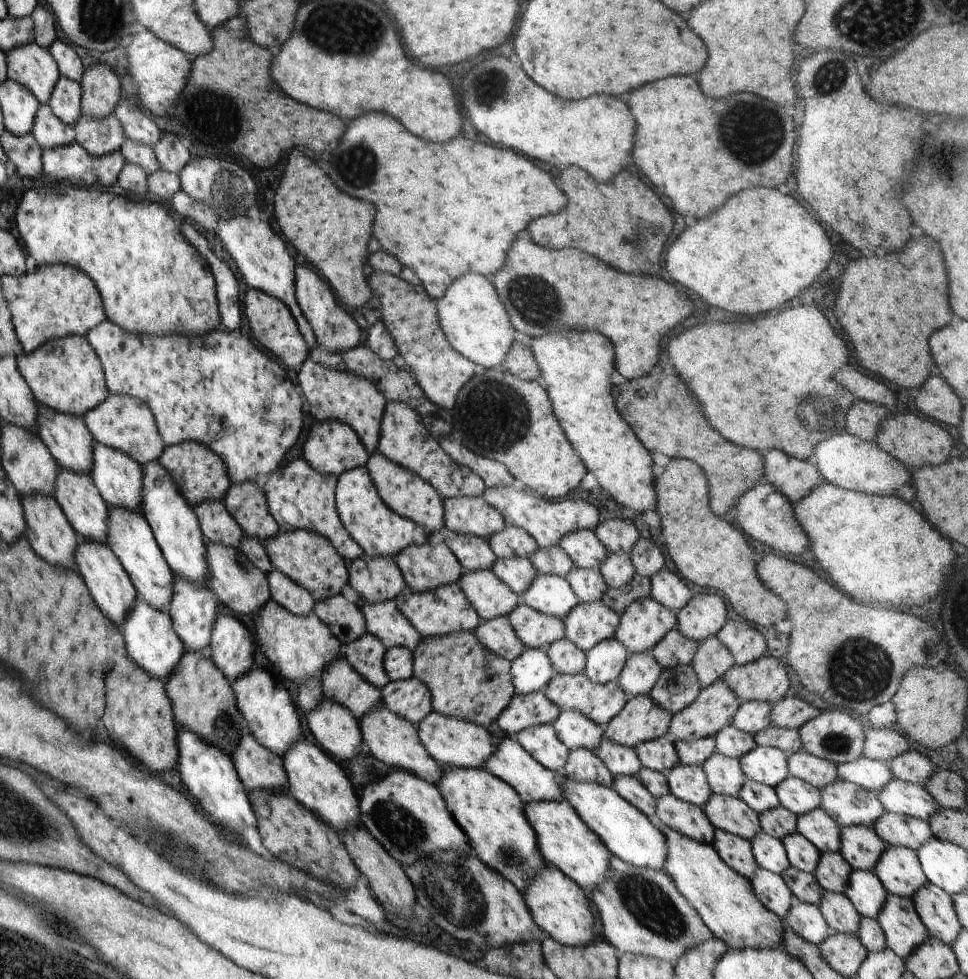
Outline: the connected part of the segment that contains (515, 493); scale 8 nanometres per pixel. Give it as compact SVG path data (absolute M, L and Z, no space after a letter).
M514 480L509 487L486 487L482 495L493 509L500 511L506 525L523 528L532 535L539 548L543 549L558 545L560 539L572 531L594 530L600 522L600 512L586 499L574 500L569 497L562 502L551 502L534 490L528 490L522 481Z

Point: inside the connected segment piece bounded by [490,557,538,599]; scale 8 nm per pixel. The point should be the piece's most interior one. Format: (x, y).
(517, 572)

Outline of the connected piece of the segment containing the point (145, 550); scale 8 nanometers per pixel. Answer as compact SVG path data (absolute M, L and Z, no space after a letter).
M110 507L106 544L113 550L130 575L138 596L145 598L153 607L168 613L173 591L173 572L165 561L146 516L141 511L130 510L126 507Z

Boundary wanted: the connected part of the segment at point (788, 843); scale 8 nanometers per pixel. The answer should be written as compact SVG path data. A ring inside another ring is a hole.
M794 832L788 834L782 840L789 863L798 870L813 873L821 852L810 842L804 838L802 834Z

